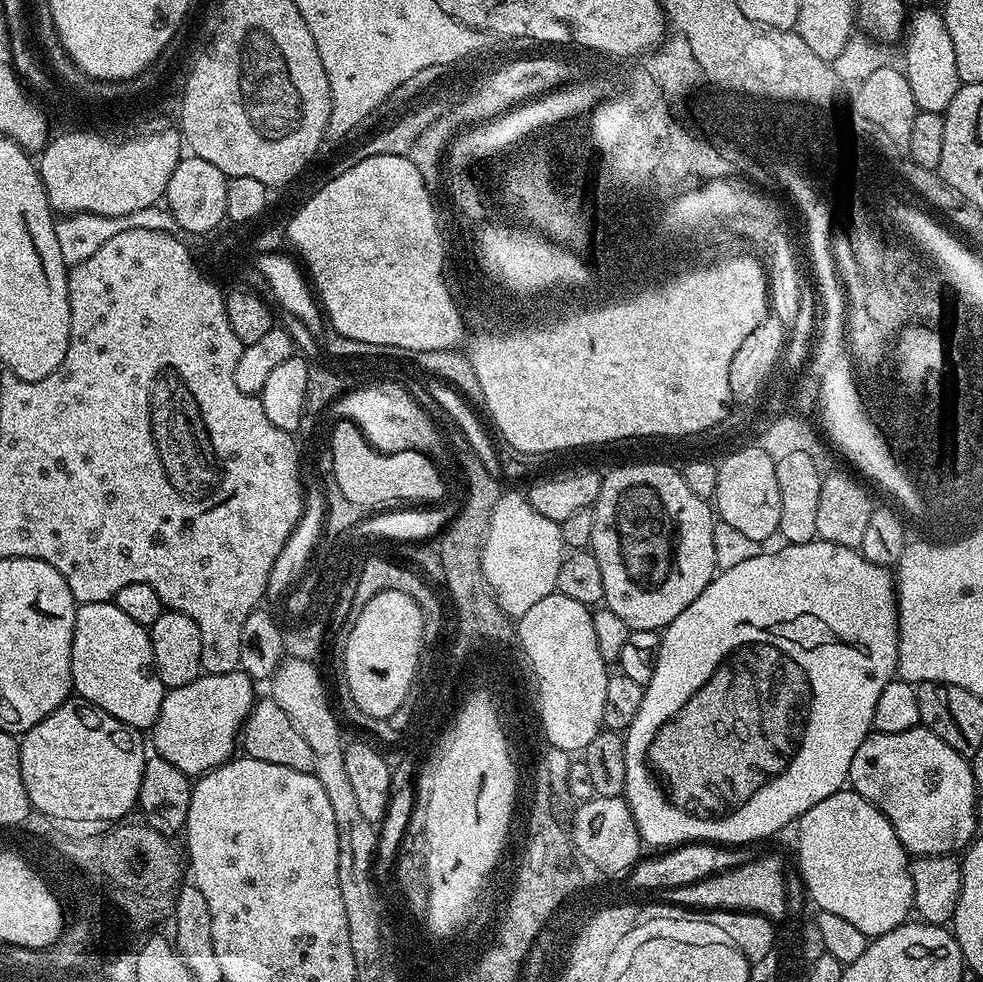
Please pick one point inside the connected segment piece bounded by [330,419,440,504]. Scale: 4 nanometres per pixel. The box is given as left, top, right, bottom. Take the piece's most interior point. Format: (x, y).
(367, 474)

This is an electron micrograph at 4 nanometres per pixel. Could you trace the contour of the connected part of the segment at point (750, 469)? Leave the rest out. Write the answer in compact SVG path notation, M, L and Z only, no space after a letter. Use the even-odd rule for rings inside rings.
M759 446L742 447L729 451L729 456L724 461L719 461L714 512L719 519L734 526L734 530L746 534L746 538L767 542L780 531L778 478L771 466L769 454L764 453Z

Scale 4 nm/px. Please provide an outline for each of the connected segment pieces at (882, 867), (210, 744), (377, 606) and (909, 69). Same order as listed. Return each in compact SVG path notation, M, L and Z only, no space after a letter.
M851 790L830 794L806 810L798 827L800 876L819 911L838 914L869 938L886 934L909 919L914 908L910 853L898 842L894 826L866 798Z
M243 670L230 674L201 674L194 682L186 682L186 686L167 689L164 693L162 710L156 723L150 729L150 744L154 747L155 755L166 758L170 766L178 766L182 774L190 778L199 778L206 772L213 772L218 766L233 759L238 752L238 741L244 727L244 720L250 714L252 705L258 699L254 689L254 681Z
M402 590L374 594L362 607L342 655L342 673L358 709L374 718L387 720L394 710L405 707L404 699L414 682L422 655L420 647L424 643L422 610L418 610L418 602L414 602L410 594L402 594Z
M920 8L911 13L906 24L906 40L908 45L904 48L904 64L902 71L910 82L910 94L914 94L914 102L921 112L943 112L948 109L954 94L960 89L961 81L958 76L958 67L955 65L954 47L946 30L946 22L941 13L935 8Z

